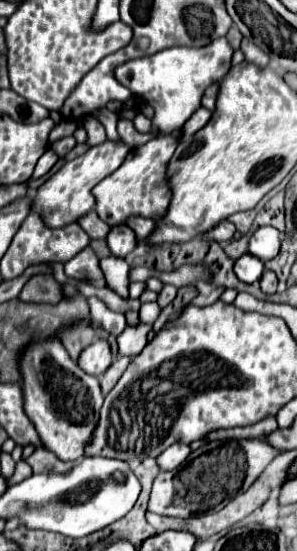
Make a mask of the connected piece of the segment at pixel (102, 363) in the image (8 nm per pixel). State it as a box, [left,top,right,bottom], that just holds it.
[79,340,113,376]

